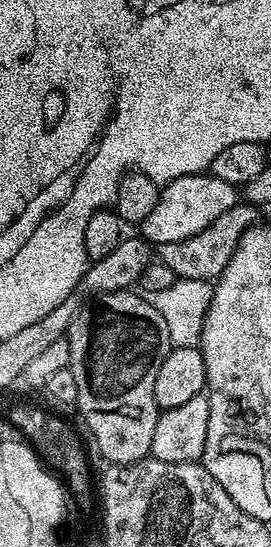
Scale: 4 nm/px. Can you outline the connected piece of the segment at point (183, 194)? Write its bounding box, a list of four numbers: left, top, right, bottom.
[141,176,237,246]

